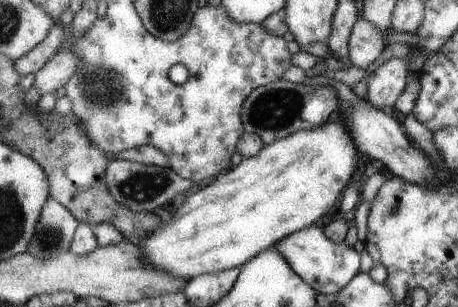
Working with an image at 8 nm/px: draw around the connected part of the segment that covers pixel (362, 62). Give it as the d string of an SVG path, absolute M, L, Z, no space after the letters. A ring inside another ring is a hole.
M361 16L358 17L350 31L350 65L365 69L381 53L384 45L382 31Z

